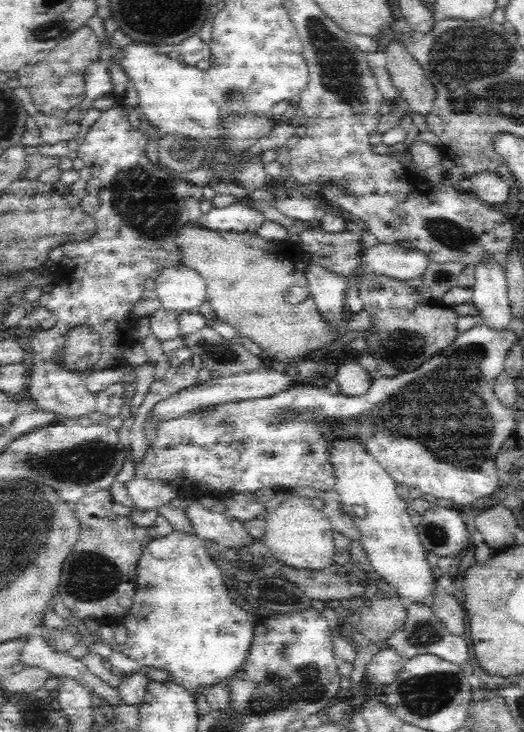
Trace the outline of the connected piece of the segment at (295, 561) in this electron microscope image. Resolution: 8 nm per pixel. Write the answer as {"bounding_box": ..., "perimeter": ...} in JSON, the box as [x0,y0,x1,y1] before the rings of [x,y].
{"bounding_box":[262,495,335,570],"perimeter":[[[297,495],[283,501],[263,516],[265,532],[262,543],[270,555],[283,565],[298,570],[322,570],[334,563],[335,548],[332,536],[334,529],[326,513],[312,505],[312,500]]]}

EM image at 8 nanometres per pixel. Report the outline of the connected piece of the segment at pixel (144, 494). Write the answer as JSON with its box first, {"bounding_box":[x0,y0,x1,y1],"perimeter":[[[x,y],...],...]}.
{"bounding_box":[126,477,182,510],"perimeter":[[[136,477],[127,482],[126,491],[136,510],[158,510],[162,504],[182,495],[173,484]]]}

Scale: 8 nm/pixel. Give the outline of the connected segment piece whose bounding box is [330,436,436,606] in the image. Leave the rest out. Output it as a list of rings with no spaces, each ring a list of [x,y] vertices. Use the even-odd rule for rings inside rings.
[[[340,436],[330,444],[330,463],[336,475],[334,489],[340,495],[342,508],[360,531],[360,542],[374,573],[402,599],[430,606],[436,581],[426,558],[427,550],[417,535],[417,526],[397,493],[397,484],[355,438]]]

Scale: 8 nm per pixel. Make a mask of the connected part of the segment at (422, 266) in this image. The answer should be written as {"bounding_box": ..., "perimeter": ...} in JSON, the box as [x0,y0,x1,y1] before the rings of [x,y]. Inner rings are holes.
{"bounding_box":[361,243,430,281],"perimeter":[[[377,243],[371,248],[363,248],[361,261],[368,274],[388,276],[400,281],[422,277],[430,264],[426,256],[414,246],[404,248],[394,243]]]}

